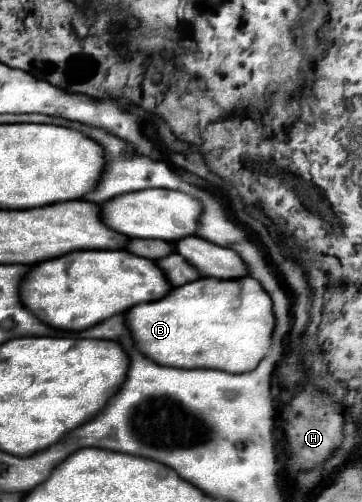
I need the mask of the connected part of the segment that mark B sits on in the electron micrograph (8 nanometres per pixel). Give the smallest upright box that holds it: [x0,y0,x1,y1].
[124,276,274,372]

